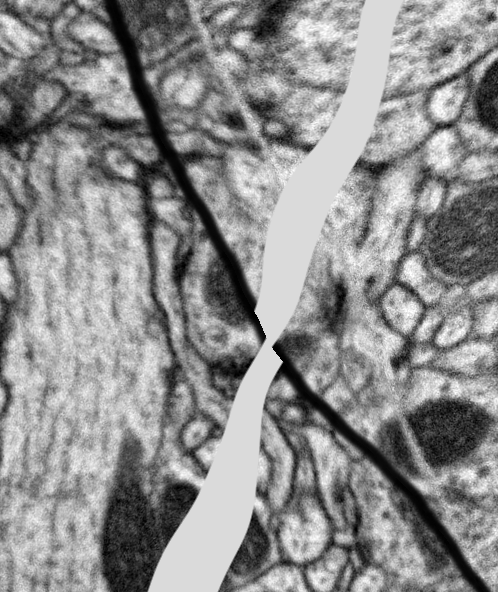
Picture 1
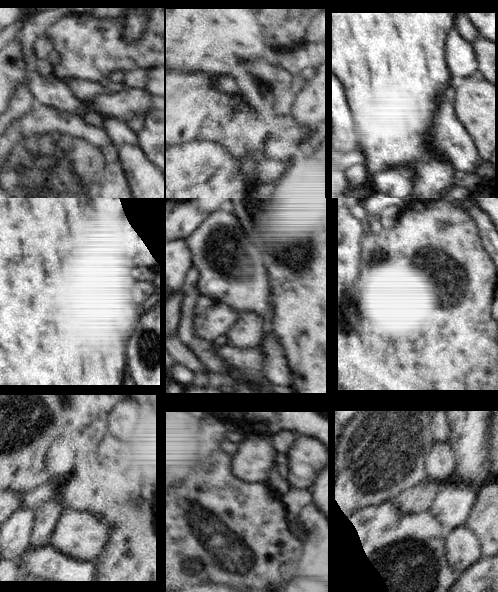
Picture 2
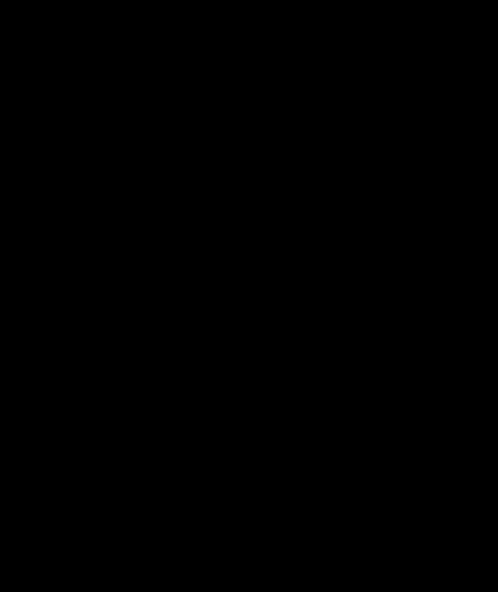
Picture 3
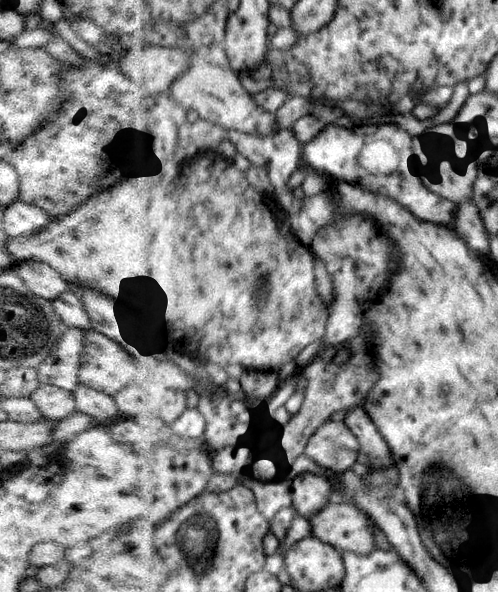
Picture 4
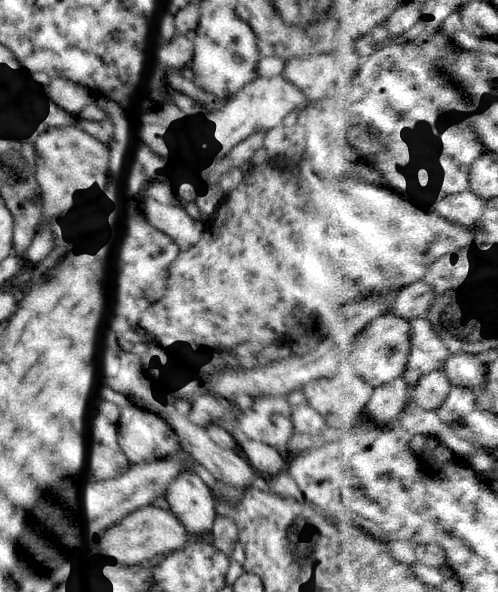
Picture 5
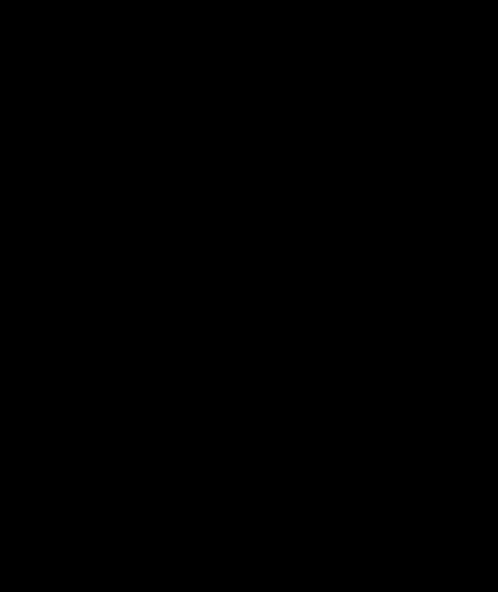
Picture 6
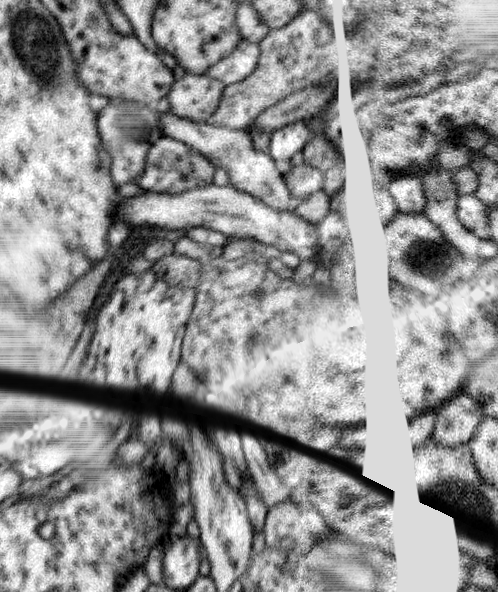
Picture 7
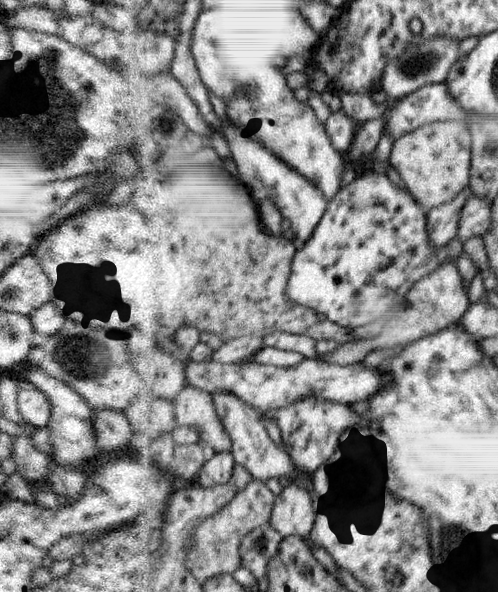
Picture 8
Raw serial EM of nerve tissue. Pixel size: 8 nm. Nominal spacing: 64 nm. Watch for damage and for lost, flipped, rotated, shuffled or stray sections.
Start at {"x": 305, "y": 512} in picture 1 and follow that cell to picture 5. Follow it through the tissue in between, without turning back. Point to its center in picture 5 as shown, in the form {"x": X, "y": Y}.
{"x": 155, "y": 531}

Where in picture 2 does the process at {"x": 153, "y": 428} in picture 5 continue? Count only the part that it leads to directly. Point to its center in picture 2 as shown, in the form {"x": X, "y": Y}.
{"x": 212, "y": 319}

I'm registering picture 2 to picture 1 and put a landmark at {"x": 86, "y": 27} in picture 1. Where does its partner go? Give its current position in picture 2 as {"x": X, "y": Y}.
{"x": 118, "y": 107}

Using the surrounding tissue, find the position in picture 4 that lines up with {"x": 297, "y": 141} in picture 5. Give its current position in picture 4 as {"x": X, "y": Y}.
{"x": 177, "y": 137}

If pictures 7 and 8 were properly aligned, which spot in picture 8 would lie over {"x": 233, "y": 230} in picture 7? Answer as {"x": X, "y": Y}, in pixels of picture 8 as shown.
{"x": 261, "y": 370}

